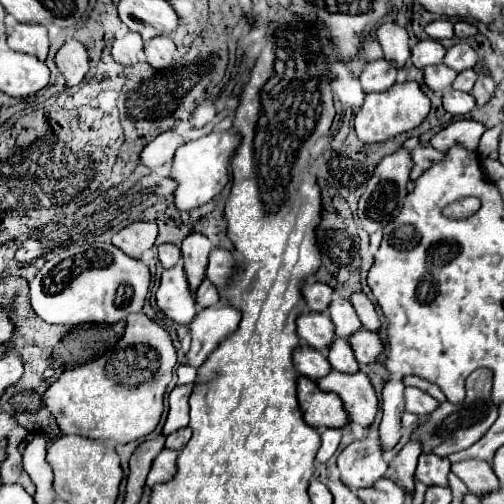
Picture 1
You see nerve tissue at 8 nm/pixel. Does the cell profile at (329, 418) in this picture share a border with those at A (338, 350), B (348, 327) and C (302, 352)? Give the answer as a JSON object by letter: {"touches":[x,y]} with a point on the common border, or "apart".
{"A":"apart","B":"apart","C":{"touches":[307,378]}}

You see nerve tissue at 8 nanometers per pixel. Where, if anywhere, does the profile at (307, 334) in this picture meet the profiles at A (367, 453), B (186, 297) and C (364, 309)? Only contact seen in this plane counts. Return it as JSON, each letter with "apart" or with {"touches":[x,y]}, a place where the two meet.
{"A":"apart","B":"apart","C":"apart"}

